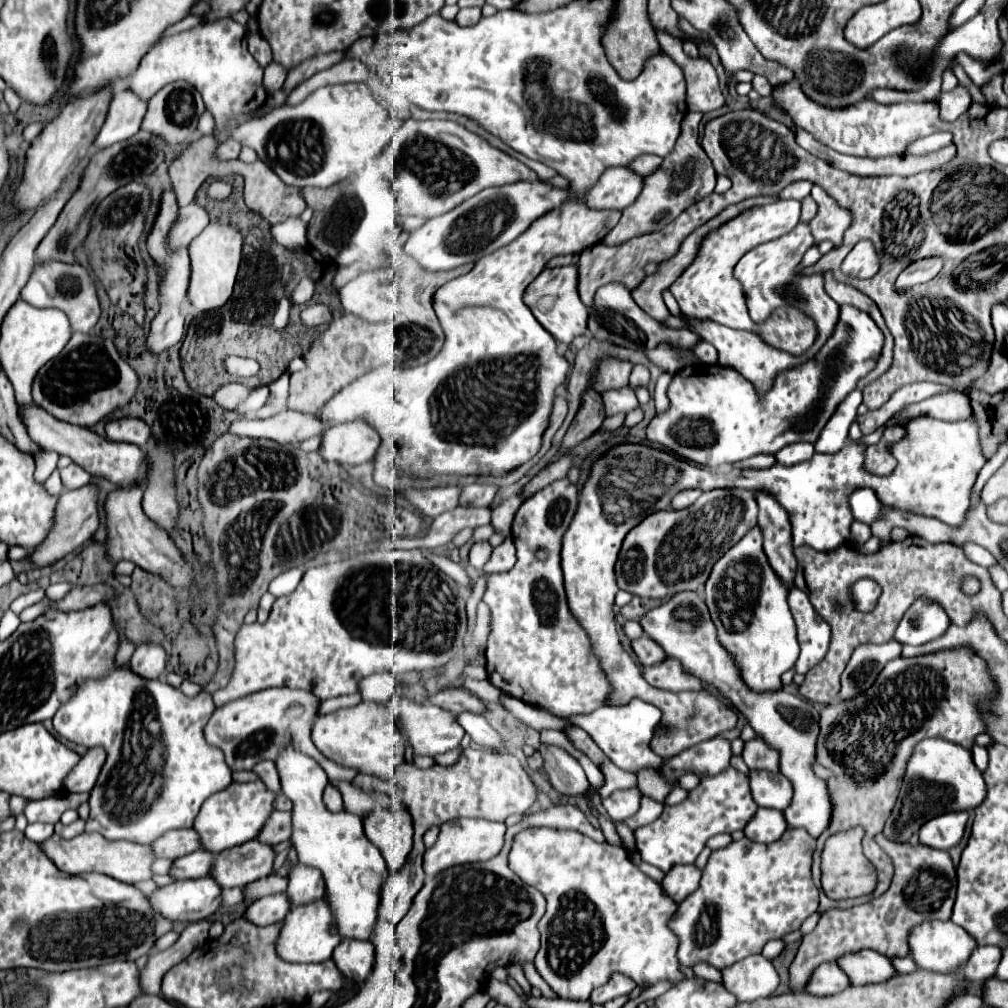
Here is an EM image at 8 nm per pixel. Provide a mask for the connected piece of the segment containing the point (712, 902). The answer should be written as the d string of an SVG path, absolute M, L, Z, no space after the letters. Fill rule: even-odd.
M787 829L783 833L783 837L775 843L769 843L769 845L763 845L763 843L753 843L749 841L747 837L743 837L741 841L733 841L731 845L719 849L719 851L713 851L709 861L707 861L707 867L703 869L703 877L701 877L701 885L697 891L693 891L683 903L679 903L675 915L671 917L669 921L669 929L677 935L679 939L679 949L677 949L677 959L683 967L695 967L697 963L707 963L707 965L713 965L717 969L725 969L737 961L741 961L743 957L749 957L749 955L755 955L755 953L761 953L763 945L771 939L781 939L783 935L787 933L793 933L801 927L801 923L819 907L819 889L815 887L813 879L811 879L811 863L813 863L813 853L815 853L815 839L805 831L805 829Z

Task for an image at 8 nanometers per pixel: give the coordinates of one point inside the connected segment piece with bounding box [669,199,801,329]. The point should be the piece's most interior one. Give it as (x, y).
(708, 289)

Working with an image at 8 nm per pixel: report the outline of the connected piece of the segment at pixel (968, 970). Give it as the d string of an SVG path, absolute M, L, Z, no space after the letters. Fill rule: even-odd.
M993 945L977 947L977 951L973 951L973 957L967 961L963 973L965 977L973 977L973 981L987 981L997 975L999 963L1001 963L1001 949Z

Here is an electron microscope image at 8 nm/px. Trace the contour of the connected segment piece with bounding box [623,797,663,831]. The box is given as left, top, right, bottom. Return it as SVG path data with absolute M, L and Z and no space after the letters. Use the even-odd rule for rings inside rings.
M643 797L643 801L641 801L641 809L639 809L633 817L625 819L623 823L625 823L631 831L635 831L635 829L639 829L641 825L649 825L649 821L655 821L655 819L661 815L661 809L663 809L661 803L651 801L649 797Z

